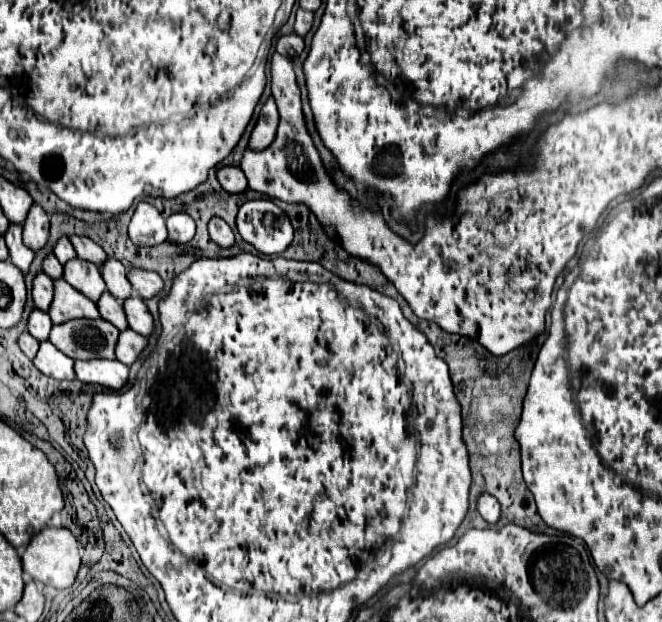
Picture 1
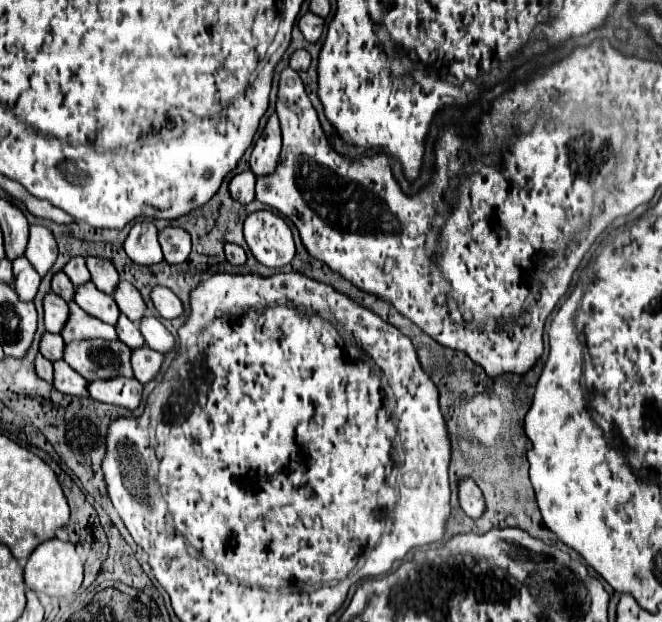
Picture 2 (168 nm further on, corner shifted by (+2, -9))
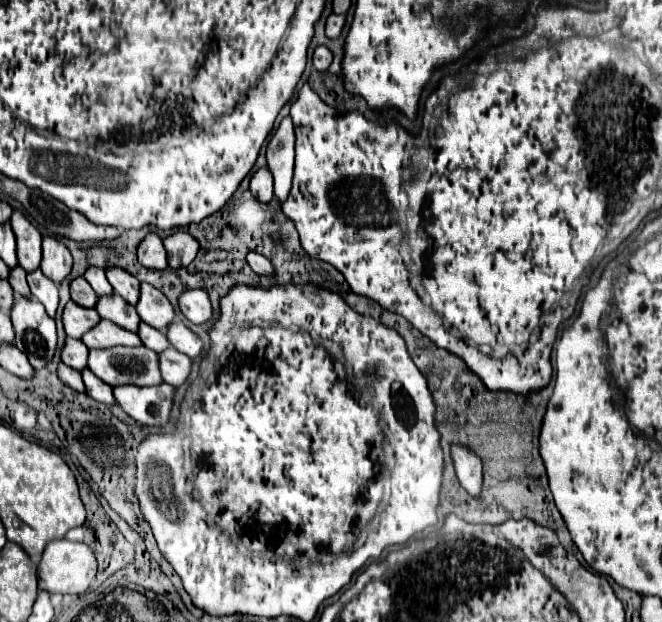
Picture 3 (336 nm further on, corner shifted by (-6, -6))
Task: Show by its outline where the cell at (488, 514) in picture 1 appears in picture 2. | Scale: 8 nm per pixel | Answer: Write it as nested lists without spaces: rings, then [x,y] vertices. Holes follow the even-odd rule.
[[[464,479],[460,483],[458,489],[458,497],[460,497],[460,507],[464,509],[464,513],[472,519],[480,519],[486,511],[486,501],[482,491],[478,489],[478,485],[472,479]]]

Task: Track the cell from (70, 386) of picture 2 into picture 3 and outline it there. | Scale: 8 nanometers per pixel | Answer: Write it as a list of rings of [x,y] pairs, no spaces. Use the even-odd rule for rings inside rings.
[[[84,370],[82,378],[84,378],[84,384],[86,384],[88,396],[92,396],[94,400],[98,400],[102,404],[108,404],[108,406],[118,404],[116,398],[114,398],[114,394],[112,394],[112,386],[108,386],[100,378],[96,378],[96,374],[92,370]]]

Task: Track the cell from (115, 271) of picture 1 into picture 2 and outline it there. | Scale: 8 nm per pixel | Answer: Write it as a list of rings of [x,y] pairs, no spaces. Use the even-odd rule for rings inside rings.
[[[120,279],[118,285],[116,285],[116,289],[114,289],[114,293],[112,293],[112,297],[114,297],[118,309],[120,309],[130,321],[138,323],[140,317],[146,315],[146,305],[144,305],[138,289],[136,289],[132,283]]]

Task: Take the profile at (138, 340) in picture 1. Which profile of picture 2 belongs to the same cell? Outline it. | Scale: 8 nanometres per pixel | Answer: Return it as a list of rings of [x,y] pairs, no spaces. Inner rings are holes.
[[[146,345],[132,349],[130,363],[132,363],[134,377],[136,377],[140,383],[148,383],[150,379],[154,379],[154,377],[158,375],[160,365],[162,365],[162,359],[164,359],[162,353],[156,353],[154,349],[150,349],[150,347],[146,347]]]

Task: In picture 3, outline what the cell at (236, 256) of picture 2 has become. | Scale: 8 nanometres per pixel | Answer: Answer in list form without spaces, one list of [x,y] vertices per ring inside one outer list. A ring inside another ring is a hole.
[[[248,252],[246,260],[248,260],[250,268],[252,268],[258,276],[266,276],[266,278],[272,278],[272,276],[274,276],[274,266],[272,266],[272,262],[270,262],[268,258],[264,258],[262,254],[258,254],[258,252]]]

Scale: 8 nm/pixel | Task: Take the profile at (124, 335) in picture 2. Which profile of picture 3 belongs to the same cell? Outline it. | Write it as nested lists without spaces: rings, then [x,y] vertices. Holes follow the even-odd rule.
[[[144,322],[140,324],[138,336],[140,336],[140,340],[144,342],[146,348],[150,348],[150,350],[154,350],[154,352],[158,352],[158,354],[164,352],[164,350],[170,346],[170,342],[168,342],[168,338],[166,338],[164,332],[160,332],[160,330],[144,324]]]

